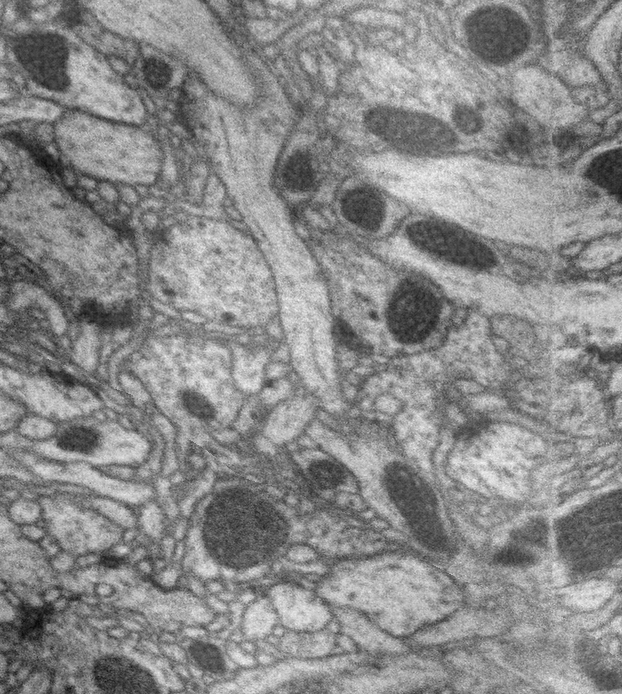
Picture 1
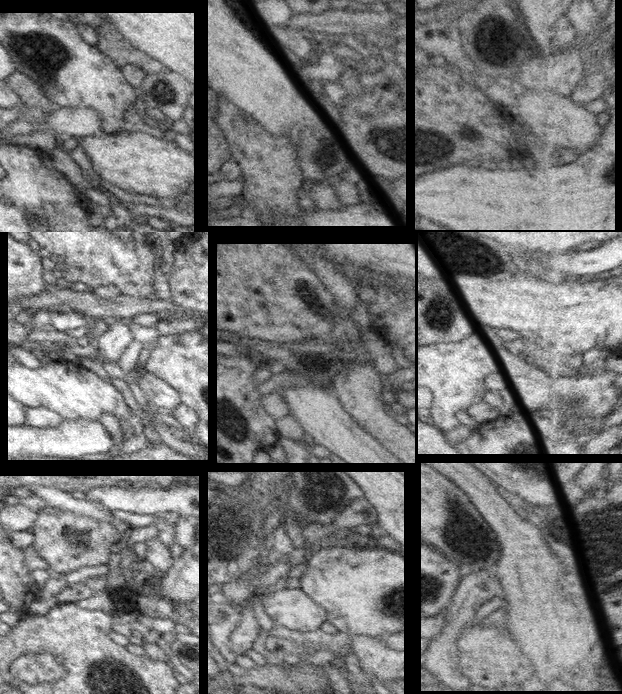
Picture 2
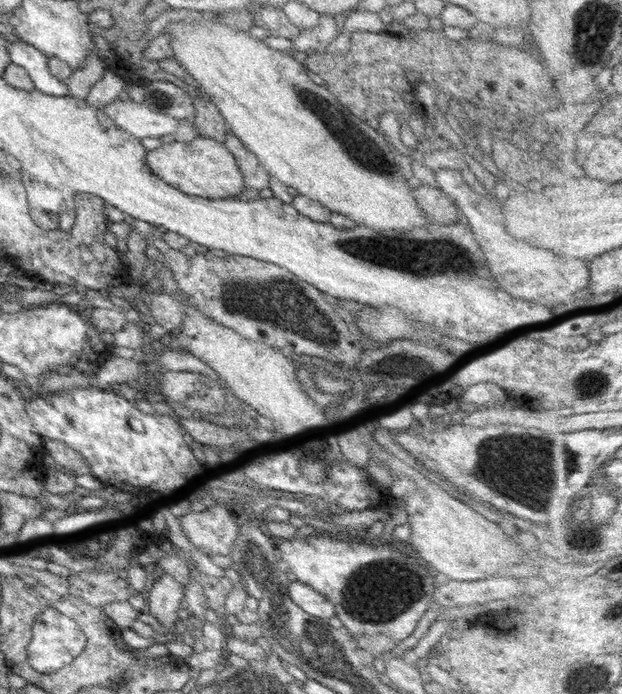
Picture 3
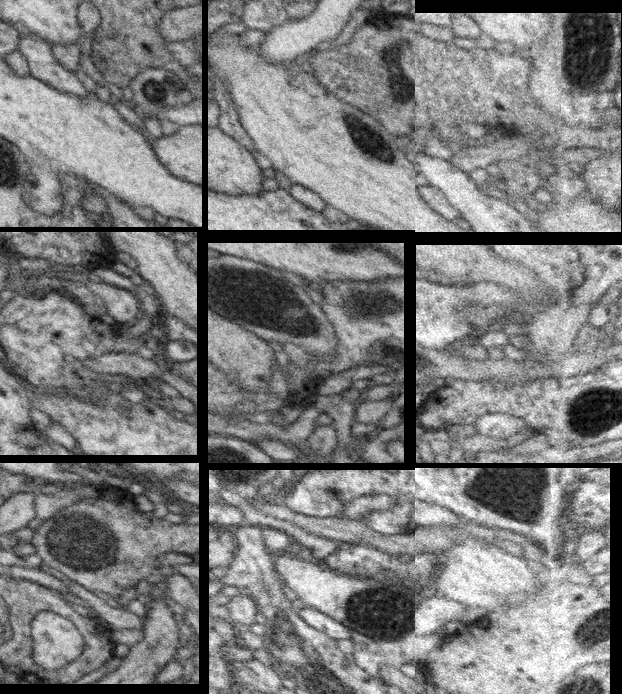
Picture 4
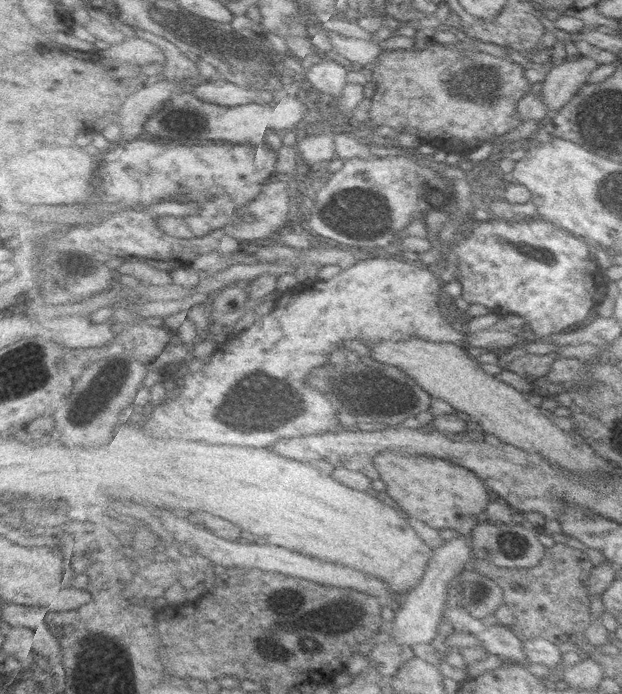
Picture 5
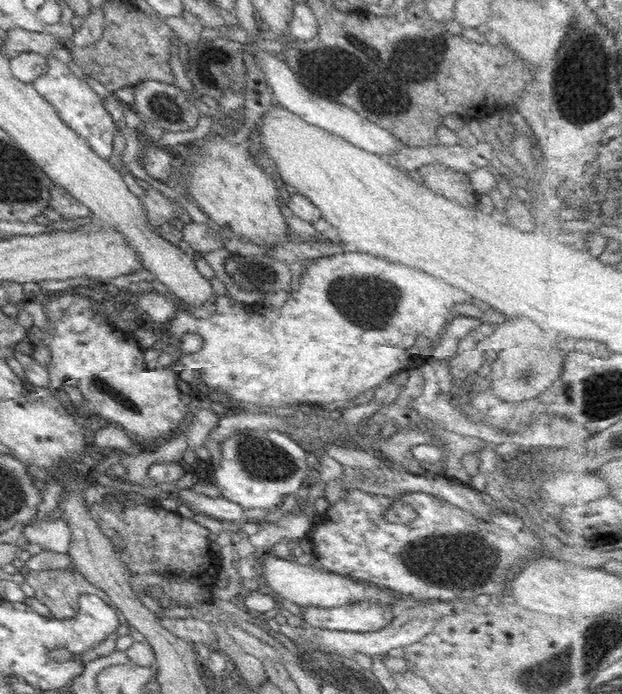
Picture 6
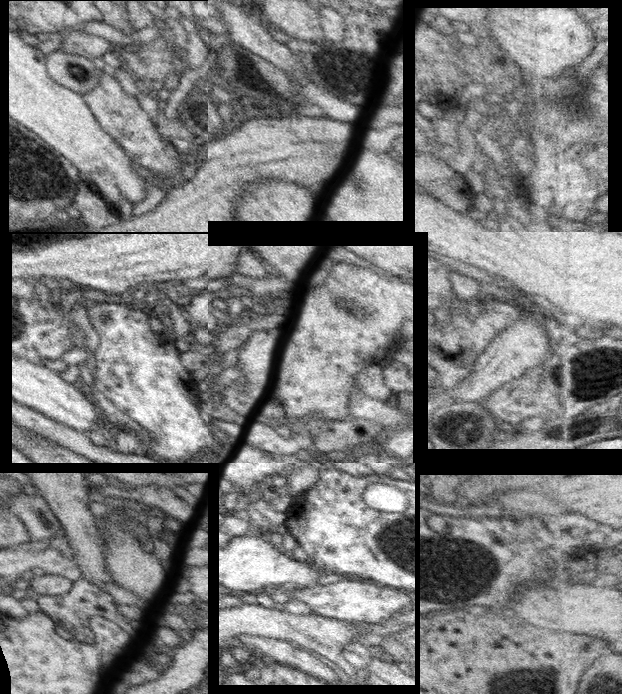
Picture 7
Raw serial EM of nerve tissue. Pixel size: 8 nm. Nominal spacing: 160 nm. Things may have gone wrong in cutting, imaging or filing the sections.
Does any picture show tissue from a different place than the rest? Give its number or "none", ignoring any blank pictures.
none

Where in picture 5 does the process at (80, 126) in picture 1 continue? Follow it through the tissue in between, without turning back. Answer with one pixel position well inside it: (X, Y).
(447, 495)

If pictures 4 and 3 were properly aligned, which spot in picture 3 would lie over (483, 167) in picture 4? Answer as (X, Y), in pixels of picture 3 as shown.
(489, 166)

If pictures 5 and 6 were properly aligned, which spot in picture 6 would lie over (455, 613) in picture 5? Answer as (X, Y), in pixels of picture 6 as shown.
(224, 48)

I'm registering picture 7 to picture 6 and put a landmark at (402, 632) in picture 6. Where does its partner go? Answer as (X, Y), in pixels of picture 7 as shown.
(392, 620)

